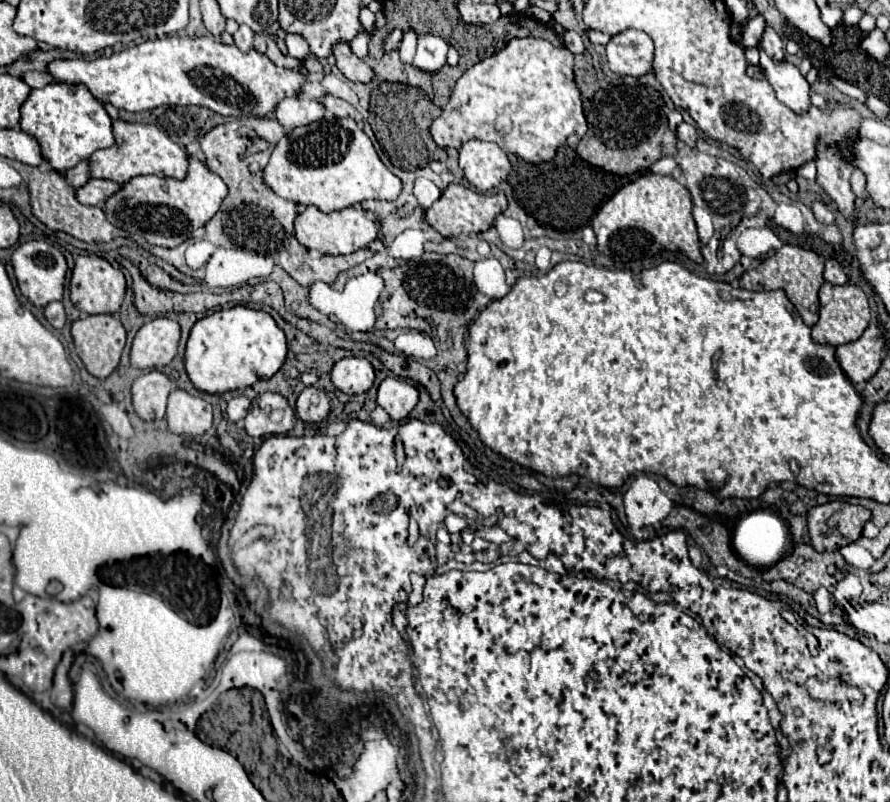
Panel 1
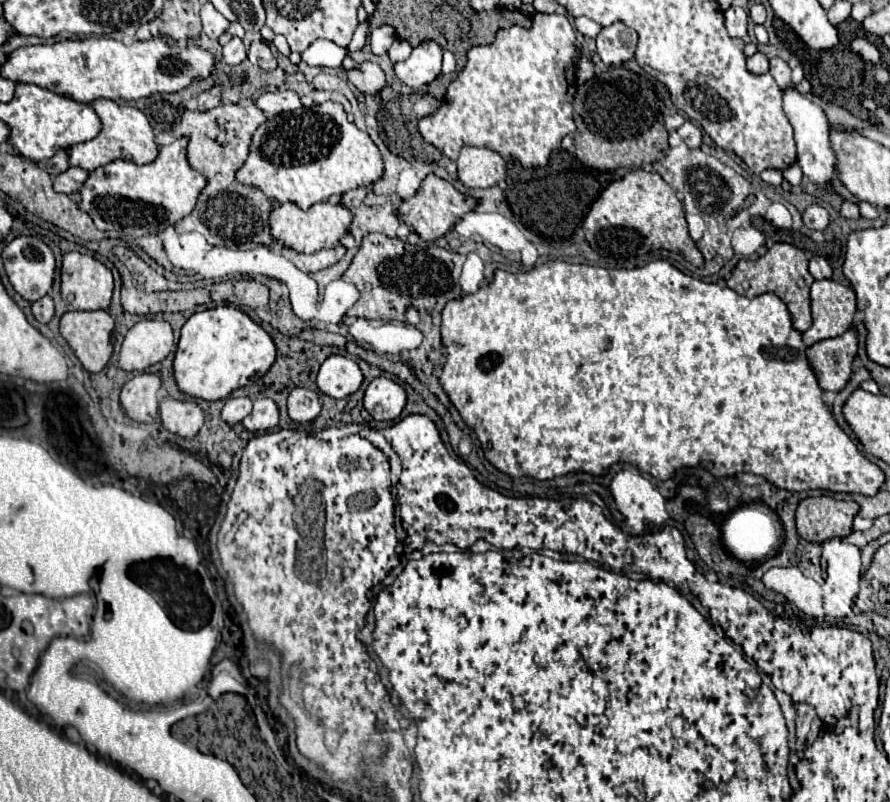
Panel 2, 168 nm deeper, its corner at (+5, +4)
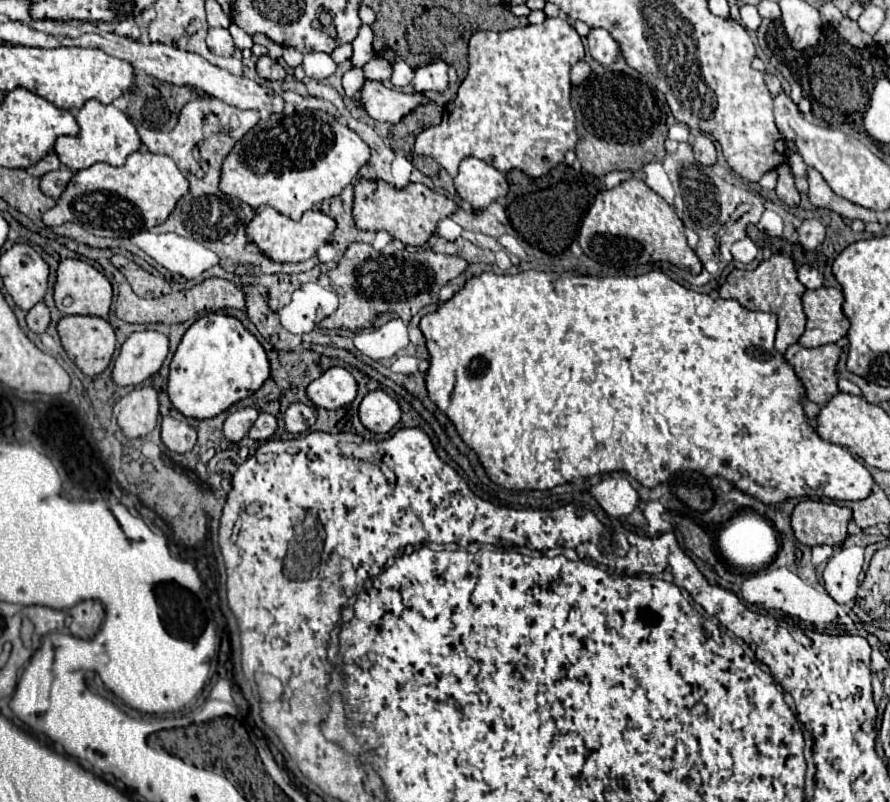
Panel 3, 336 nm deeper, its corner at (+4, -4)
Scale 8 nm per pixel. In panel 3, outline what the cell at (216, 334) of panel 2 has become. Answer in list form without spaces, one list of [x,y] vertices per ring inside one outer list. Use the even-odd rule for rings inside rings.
[[[207,314],[199,318],[183,336],[173,360],[171,360],[171,372],[169,372],[169,398],[173,406],[187,418],[213,418],[239,402],[241,398],[251,396],[257,392],[263,382],[269,378],[269,358],[259,344],[259,340],[233,316],[227,314]]]

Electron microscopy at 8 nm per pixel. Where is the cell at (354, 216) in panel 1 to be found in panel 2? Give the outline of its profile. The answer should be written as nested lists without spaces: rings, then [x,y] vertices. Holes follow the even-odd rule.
[[[292,202],[286,204],[276,204],[274,210],[270,212],[268,224],[270,224],[270,234],[282,242],[284,246],[302,252],[302,254],[314,254],[322,248],[334,248],[340,244],[340,238],[348,234],[348,226],[352,222],[352,214],[340,206],[340,204],[316,204],[310,210],[300,210],[298,206],[292,206]]]

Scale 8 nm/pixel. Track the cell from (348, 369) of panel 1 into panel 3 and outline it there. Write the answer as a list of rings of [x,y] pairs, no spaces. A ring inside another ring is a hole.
[[[341,366],[329,368],[317,380],[307,386],[307,396],[319,408],[335,410],[351,404],[357,396],[357,380],[353,374]]]

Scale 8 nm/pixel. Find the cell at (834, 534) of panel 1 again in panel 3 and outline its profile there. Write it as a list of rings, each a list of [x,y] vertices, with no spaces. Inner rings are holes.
[[[801,500],[793,510],[791,526],[795,538],[805,546],[841,546],[847,538],[851,514],[847,506],[837,506],[833,502]]]

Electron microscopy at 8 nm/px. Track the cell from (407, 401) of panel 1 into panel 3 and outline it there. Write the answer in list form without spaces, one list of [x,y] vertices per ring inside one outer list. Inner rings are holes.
[[[373,390],[363,398],[359,406],[359,418],[371,432],[387,434],[401,420],[401,408],[387,392]]]

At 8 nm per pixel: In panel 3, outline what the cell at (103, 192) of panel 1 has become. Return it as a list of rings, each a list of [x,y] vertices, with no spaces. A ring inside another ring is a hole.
[[[61,168],[61,170],[55,170],[55,172],[49,172],[41,178],[41,190],[43,194],[51,196],[51,198],[59,198],[65,190],[65,186],[69,184],[69,180],[73,178],[73,172],[67,170],[67,168]]]

